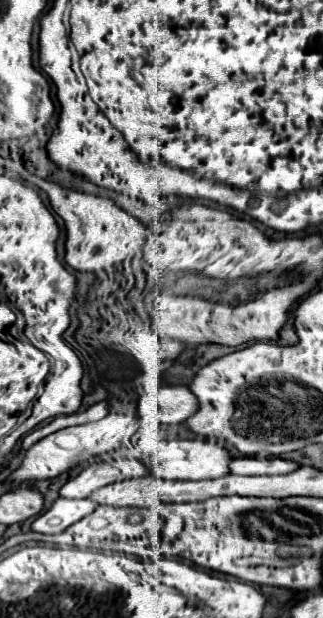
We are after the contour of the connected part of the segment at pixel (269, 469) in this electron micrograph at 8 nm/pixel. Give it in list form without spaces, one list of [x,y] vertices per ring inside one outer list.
[[[236,457],[230,461],[232,475],[286,475],[296,471],[298,463],[284,459],[254,459],[254,457]]]

